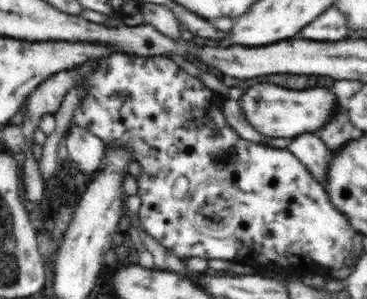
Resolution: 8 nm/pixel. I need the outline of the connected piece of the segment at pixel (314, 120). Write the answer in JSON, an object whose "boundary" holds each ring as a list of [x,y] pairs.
{"boundary":[[[256,84],[250,90],[246,90],[246,94],[241,96],[242,110],[247,121],[258,131],[268,138],[294,138],[300,134],[308,132],[318,132],[322,130],[330,118],[334,116],[336,108],[339,105],[345,105],[344,102],[338,102],[336,94],[326,90],[326,88],[310,88],[310,90],[288,90],[282,86],[274,86],[274,84]]]}

